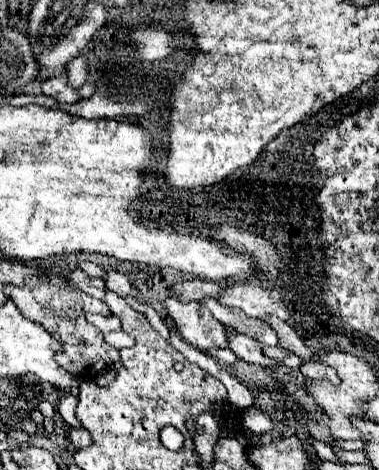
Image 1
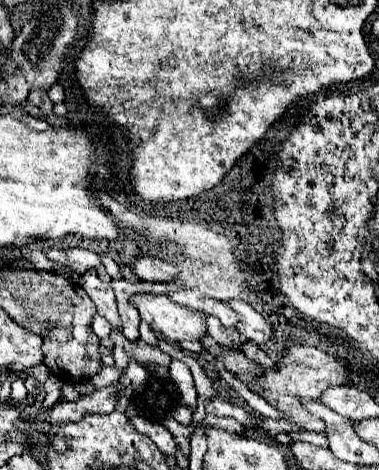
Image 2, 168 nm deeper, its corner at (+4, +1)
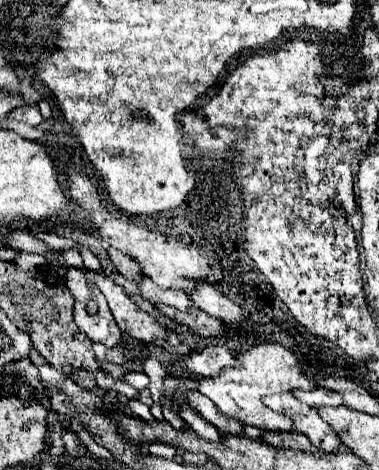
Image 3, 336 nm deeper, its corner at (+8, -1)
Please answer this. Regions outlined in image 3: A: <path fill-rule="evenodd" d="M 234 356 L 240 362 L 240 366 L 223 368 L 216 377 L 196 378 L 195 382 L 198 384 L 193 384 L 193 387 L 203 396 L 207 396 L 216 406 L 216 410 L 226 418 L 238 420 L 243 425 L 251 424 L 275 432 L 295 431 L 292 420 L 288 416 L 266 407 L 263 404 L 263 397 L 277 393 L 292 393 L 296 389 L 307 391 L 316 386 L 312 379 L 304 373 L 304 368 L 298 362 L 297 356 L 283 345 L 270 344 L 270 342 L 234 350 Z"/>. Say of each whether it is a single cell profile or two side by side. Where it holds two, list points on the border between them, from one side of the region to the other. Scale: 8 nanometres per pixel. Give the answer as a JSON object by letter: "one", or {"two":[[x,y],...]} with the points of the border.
{"A":"one"}

